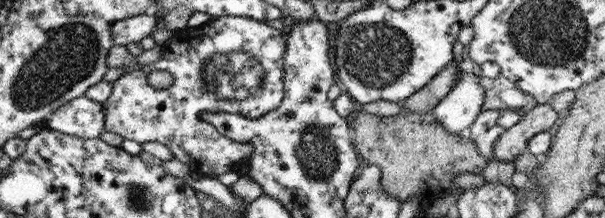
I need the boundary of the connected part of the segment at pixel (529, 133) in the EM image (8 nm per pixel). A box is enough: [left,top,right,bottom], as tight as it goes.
[493,104,560,161]

